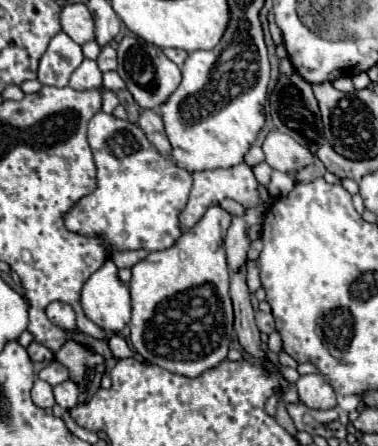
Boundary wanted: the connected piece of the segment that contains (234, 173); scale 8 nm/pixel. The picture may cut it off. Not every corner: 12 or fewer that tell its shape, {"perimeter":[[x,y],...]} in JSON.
{"perimeter":[[247,164],[193,174],[181,226],[193,228],[223,198],[257,206]]}

